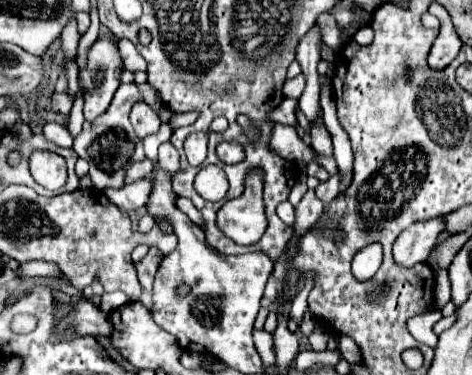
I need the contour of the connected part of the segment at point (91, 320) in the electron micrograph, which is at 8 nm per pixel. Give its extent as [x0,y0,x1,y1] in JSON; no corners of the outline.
[58,300,114,336]

